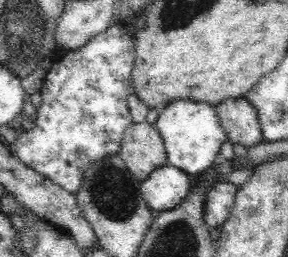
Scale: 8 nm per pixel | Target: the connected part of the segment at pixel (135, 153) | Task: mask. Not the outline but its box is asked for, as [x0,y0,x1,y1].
[118,122,167,182]

